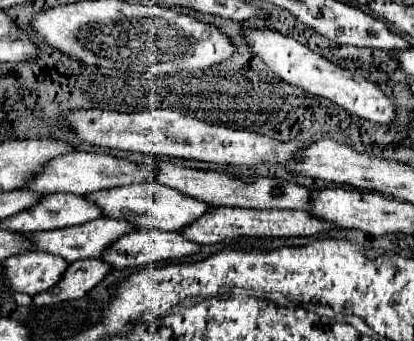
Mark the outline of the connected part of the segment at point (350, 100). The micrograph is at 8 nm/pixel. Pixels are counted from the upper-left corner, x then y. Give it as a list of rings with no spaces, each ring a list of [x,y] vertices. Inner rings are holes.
[[[246,29],[246,39],[252,45],[252,51],[256,57],[260,57],[274,73],[278,73],[284,81],[302,87],[304,91],[312,93],[312,95],[320,95],[330,99],[332,103],[344,107],[346,111],[374,121],[374,123],[390,123],[396,119],[396,107],[394,103],[368,79],[364,79],[362,75],[356,75],[348,69],[340,69],[338,65],[330,63],[328,59],[312,53],[306,45],[298,43],[292,37],[284,37],[278,31],[270,31],[270,29]]]

